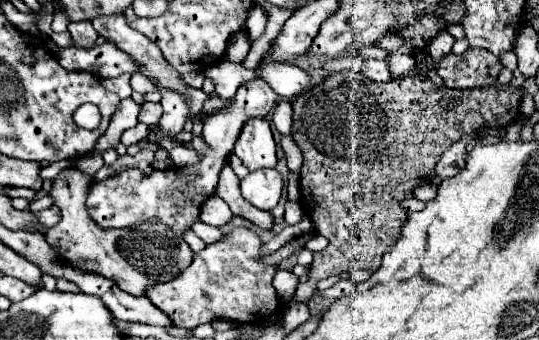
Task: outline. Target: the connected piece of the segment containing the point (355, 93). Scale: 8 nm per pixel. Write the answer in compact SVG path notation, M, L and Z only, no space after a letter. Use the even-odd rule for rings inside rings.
M348 70L332 74L320 86L314 86L294 98L292 136L304 156L300 172L300 206L314 222L314 230L330 242L326 250L314 254L312 270L308 274L310 280L298 286L294 298L310 300L322 278L346 272L352 274L354 270L378 270L386 248L398 242L400 230L406 224L406 212L400 202L412 198L418 186L432 182L436 176L436 162L454 142L466 136L478 138L484 130L504 130L514 124L520 118L520 100L522 88L514 88L512 84L494 84L470 90L452 90L434 84L426 90L426 78L418 74L380 84L366 80L362 72ZM390 128L402 128L402 132L410 136L410 148L406 148L406 156L402 156L402 160L398 160L398 152L390 152L390 144L386 144L386 140L390 140Z

